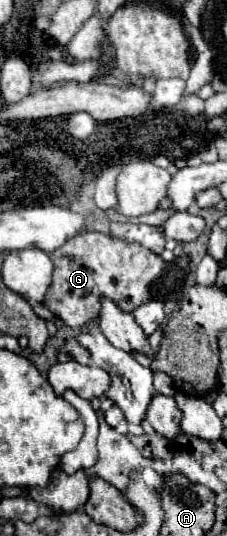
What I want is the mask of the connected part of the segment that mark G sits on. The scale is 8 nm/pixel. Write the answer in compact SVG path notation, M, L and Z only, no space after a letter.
M84 232L70 238L50 258L54 262L54 280L46 292L44 306L72 328L80 328L98 316L102 296L112 298L124 312L134 312L150 300L150 286L166 266L160 256L144 246L126 244L100 232Z

